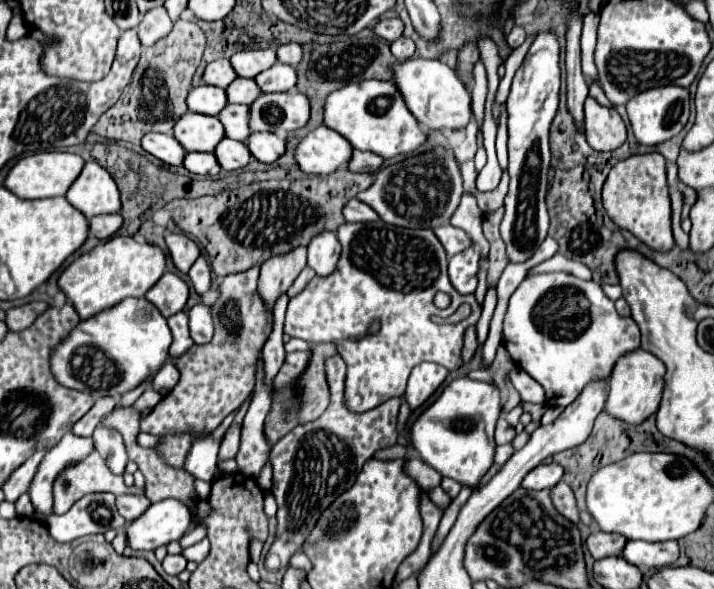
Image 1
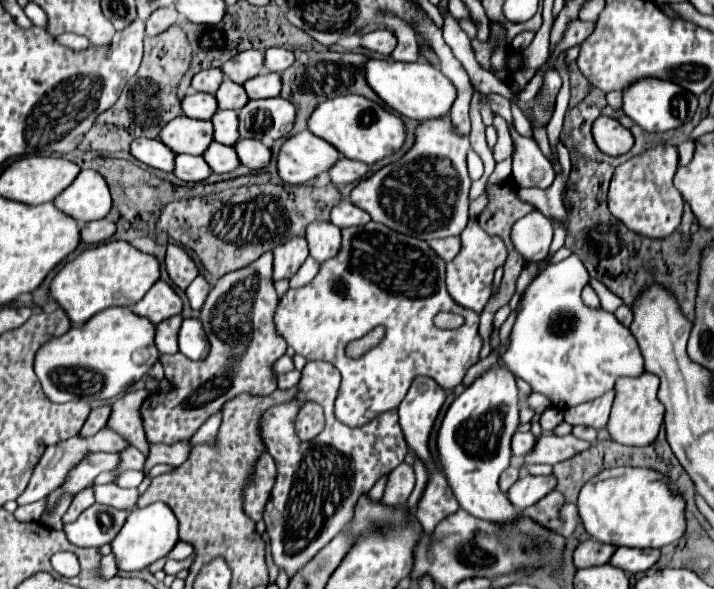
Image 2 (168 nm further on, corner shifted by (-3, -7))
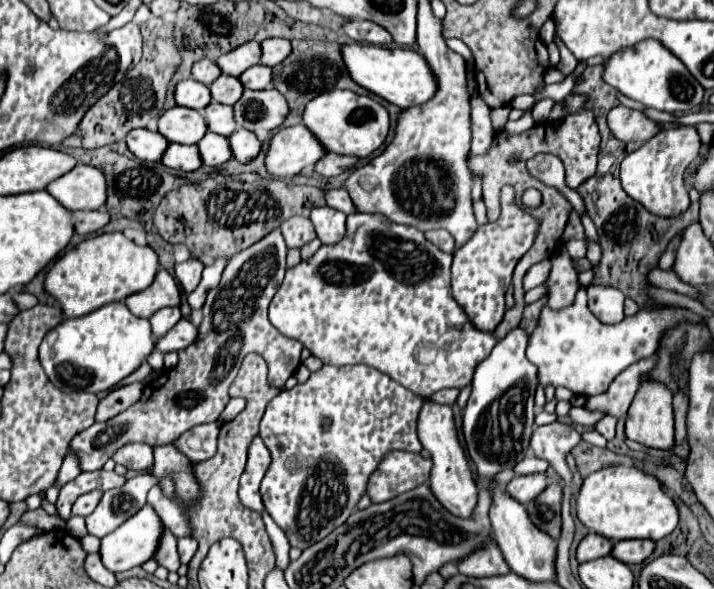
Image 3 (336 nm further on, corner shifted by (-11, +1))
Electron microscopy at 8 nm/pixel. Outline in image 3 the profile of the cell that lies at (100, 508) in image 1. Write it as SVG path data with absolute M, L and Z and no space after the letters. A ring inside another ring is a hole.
M135 476L127 480L121 490L107 490L91 516L87 516L89 534L103 538L115 528L119 528L125 520L129 520L135 512L139 512L147 504L147 492L157 484L153 476Z

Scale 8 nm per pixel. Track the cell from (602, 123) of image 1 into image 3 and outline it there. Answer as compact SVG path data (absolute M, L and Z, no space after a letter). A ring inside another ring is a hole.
M625 106L613 108L607 120L609 120L611 132L623 142L633 142L633 140L647 142L657 132L661 132L661 126L655 120L647 118L641 110L631 110Z

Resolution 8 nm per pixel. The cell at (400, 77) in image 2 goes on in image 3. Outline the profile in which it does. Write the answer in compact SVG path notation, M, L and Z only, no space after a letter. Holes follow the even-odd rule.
M343 44L341 58L353 82L399 108L423 104L423 100L429 100L435 94L435 76L431 76L431 68L427 68L427 62L417 50L401 46L391 48L373 44Z

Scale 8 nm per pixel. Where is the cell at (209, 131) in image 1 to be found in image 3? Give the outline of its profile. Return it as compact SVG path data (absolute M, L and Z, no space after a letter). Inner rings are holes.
M173 106L159 118L159 134L175 144L197 144L205 132L207 124L201 112Z

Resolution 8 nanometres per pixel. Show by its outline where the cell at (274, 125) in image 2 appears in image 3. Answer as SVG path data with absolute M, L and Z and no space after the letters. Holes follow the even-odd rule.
M275 88L243 90L243 96L233 104L237 128L251 132L275 130L287 116L287 102Z

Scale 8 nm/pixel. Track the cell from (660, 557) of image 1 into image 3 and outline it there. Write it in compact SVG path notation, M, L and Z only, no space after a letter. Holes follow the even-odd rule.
M621 540L615 542L611 556L625 564L641 564L653 554L653 548L655 548L653 540Z

